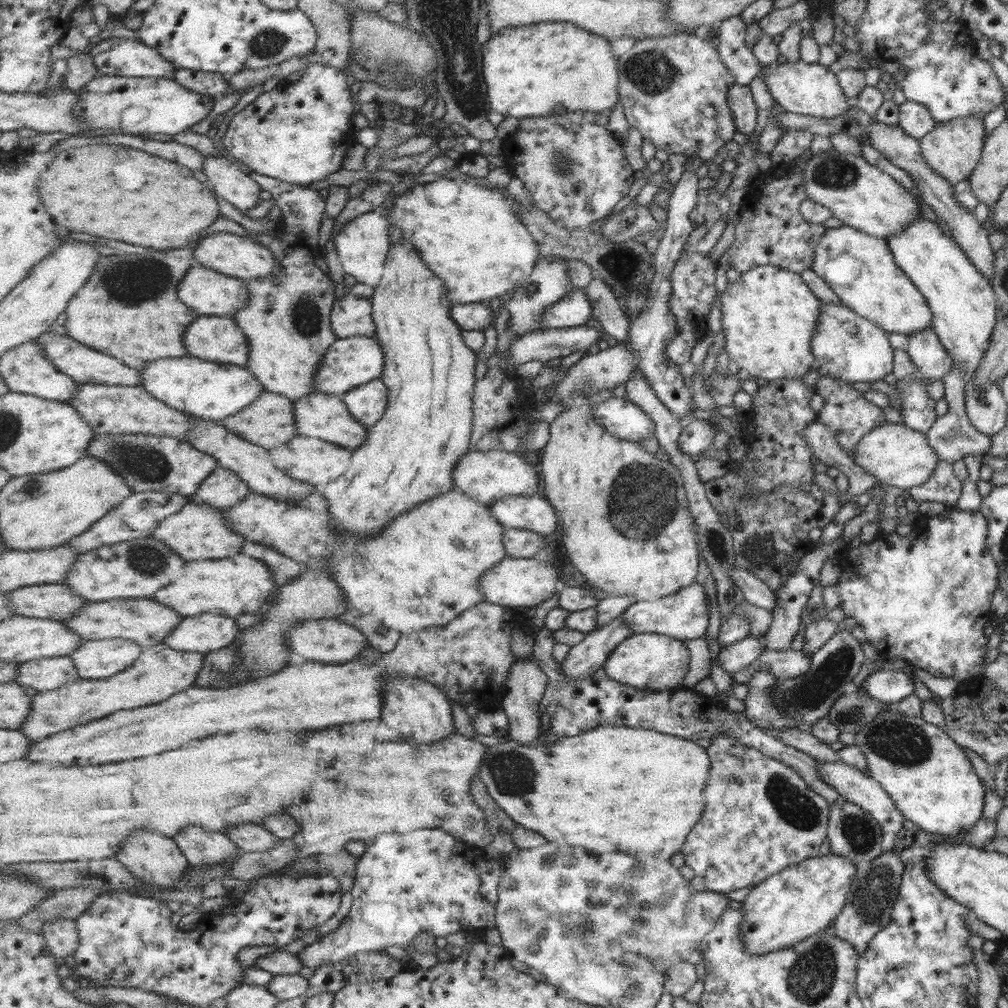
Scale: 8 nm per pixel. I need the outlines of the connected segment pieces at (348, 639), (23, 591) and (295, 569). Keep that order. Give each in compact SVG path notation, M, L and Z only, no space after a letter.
M326 619L308 621L287 634L287 645L297 660L319 661L322 663L348 663L357 659L369 646L369 638L355 626L341 620Z
M67 583L25 586L7 593L13 614L27 618L73 619L90 600L75 593Z
M248 541L242 553L266 562L271 570L276 572L278 586L291 582L307 569L307 565L296 562L289 556L258 542Z

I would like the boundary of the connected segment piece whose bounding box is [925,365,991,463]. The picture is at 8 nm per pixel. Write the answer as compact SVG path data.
M951 365L947 375L941 378L941 382L943 383L944 390L943 398L947 402L948 409L945 414L938 416L933 421L933 424L925 433L927 443L937 453L939 460L950 463L957 459L962 459L965 454L979 455L981 452L989 450L991 437L977 431L973 425L969 424L967 415L965 415L963 400L963 385L965 385L965 382L963 382L963 370L959 370L959 368Z

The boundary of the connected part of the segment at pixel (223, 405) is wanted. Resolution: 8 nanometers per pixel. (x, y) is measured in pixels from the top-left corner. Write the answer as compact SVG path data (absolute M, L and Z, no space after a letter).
M189 354L181 358L153 360L147 368L139 369L143 384L151 395L190 415L222 422L245 410L266 391L260 379L249 370L231 363L216 363Z

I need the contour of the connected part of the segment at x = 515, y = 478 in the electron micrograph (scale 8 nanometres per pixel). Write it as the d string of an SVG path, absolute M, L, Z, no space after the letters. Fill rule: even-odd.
M491 450L491 452L467 452L453 470L456 488L465 495L471 496L488 507L497 505L502 499L520 495L534 496L541 490L541 480L533 464L525 457L507 450Z

